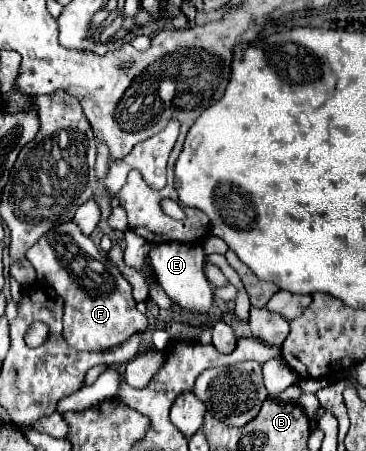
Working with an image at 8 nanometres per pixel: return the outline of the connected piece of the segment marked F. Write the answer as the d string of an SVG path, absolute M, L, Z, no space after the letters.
M66 221L50 229L46 237L40 237L40 241L36 241L26 251L26 259L34 265L38 279L52 285L58 291L58 295L64 297L64 339L70 347L78 351L104 351L124 343L126 337L132 337L138 329L148 327L148 317L136 309L130 283L122 277L122 273L116 267L108 263L106 255L98 251L92 239L84 235L74 221Z

